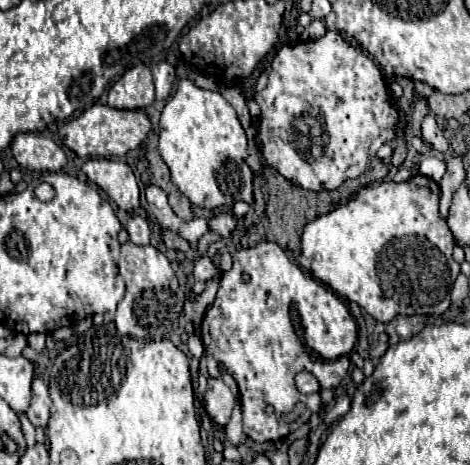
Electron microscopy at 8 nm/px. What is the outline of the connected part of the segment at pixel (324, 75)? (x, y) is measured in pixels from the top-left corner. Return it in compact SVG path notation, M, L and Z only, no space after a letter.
M327 31L315 41L281 47L271 63L267 87L257 93L257 103L263 111L257 141L267 165L291 183L311 191L337 189L343 181L359 177L375 159L377 149L395 139L395 125L399 121L383 75L373 59L347 43L337 31Z

